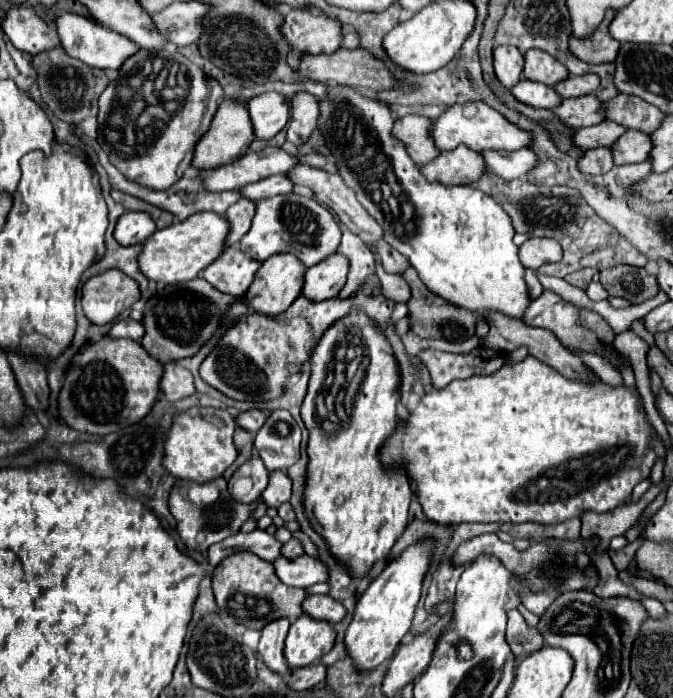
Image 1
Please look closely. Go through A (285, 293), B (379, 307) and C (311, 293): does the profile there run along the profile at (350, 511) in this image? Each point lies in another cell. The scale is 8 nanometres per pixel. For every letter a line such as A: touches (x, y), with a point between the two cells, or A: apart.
A: apart
B: touches (324, 333)
C: apart

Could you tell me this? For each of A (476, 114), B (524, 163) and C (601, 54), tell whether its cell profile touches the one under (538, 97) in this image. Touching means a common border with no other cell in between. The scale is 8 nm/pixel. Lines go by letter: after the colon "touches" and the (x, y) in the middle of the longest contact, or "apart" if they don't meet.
A: apart
B: apart
C: apart

